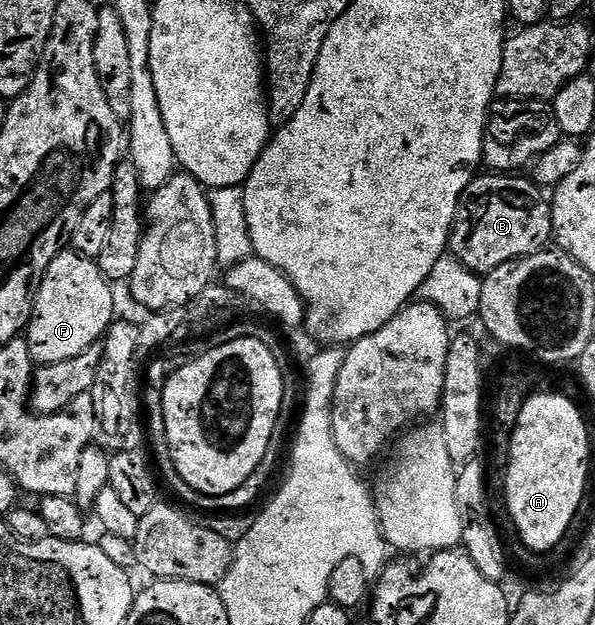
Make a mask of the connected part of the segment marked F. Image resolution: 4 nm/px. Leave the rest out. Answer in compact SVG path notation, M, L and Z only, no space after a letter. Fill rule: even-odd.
M71 251L60 252L50 267L46 267L46 275L32 305L32 319L28 322L26 340L33 362L37 366L63 363L97 344L117 316L112 289L113 286L104 278L99 264L93 258Z

